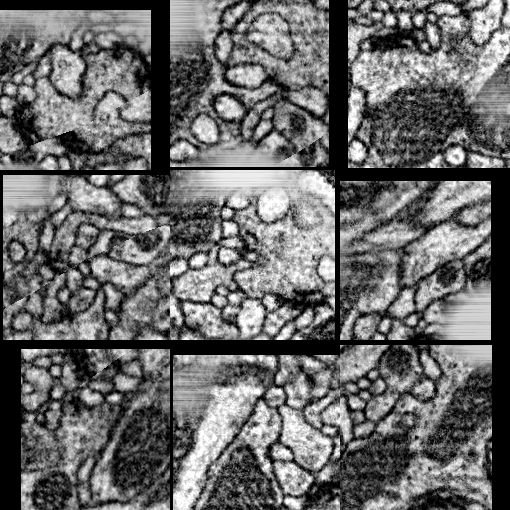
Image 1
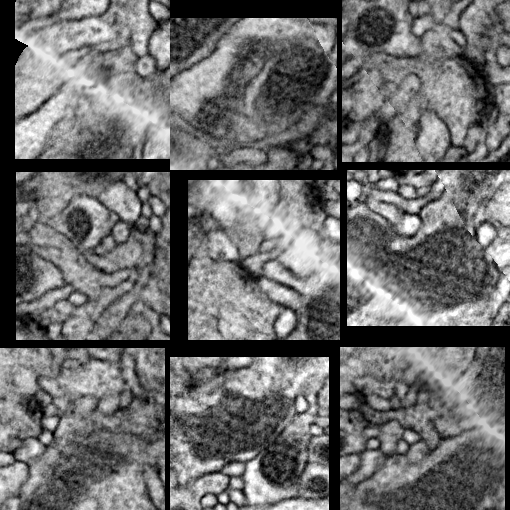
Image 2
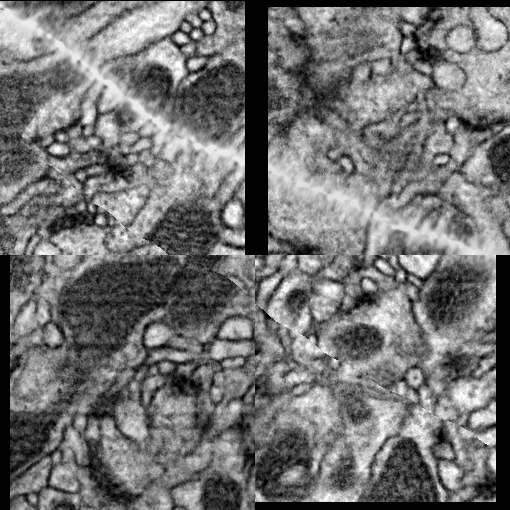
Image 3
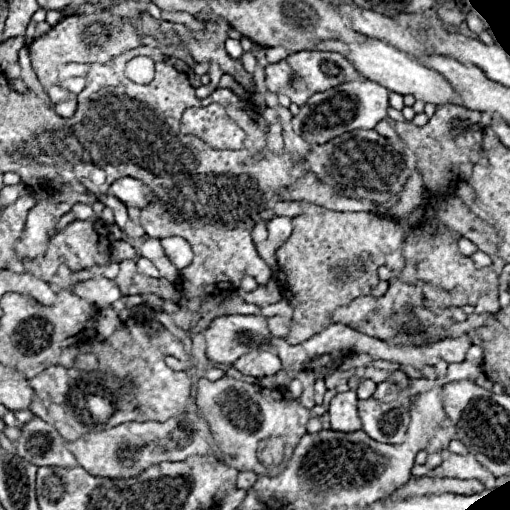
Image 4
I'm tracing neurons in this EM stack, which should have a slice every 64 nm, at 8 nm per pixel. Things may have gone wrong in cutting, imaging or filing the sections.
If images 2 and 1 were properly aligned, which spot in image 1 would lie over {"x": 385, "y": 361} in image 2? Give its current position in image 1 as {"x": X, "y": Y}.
{"x": 454, "y": 48}

